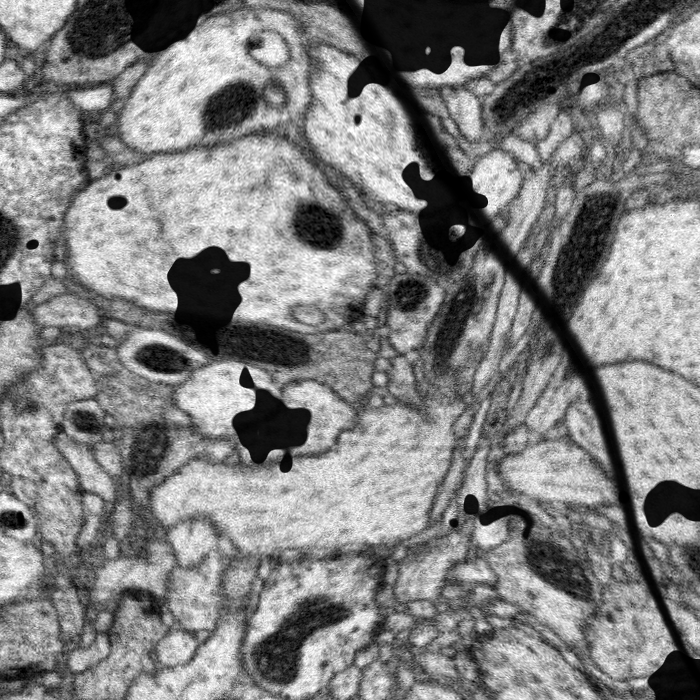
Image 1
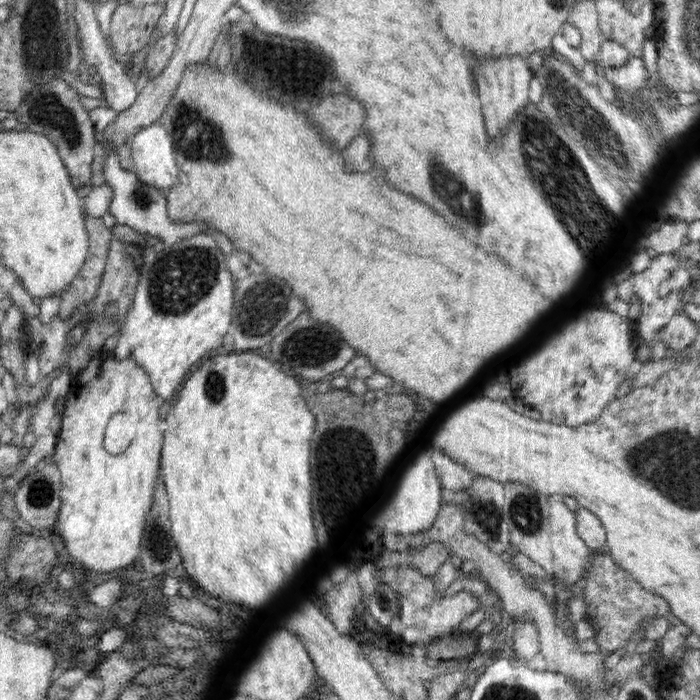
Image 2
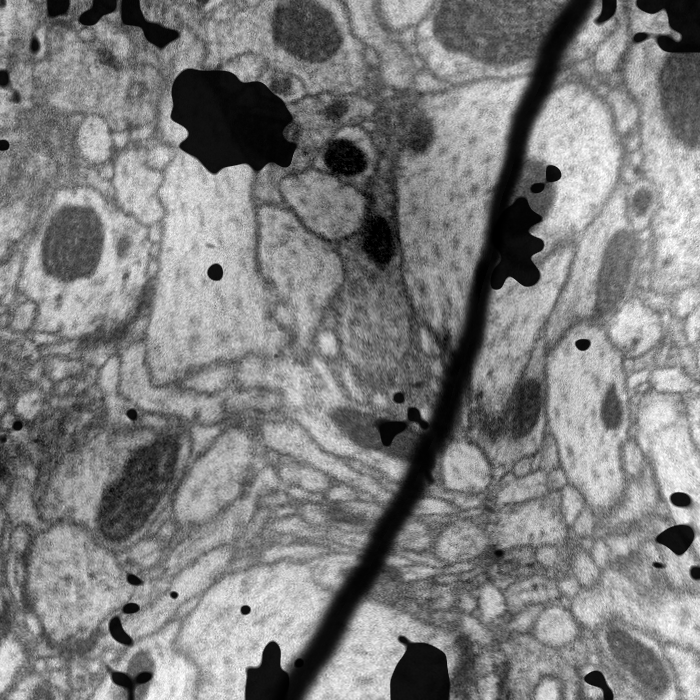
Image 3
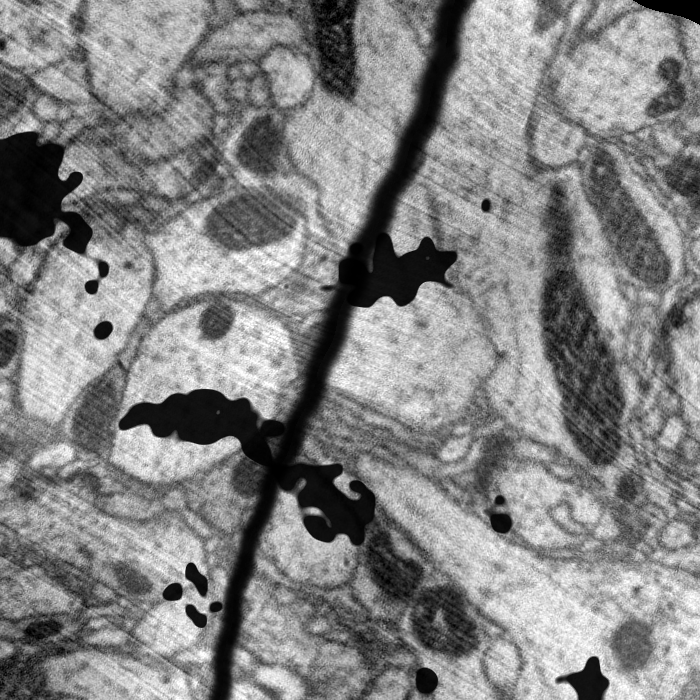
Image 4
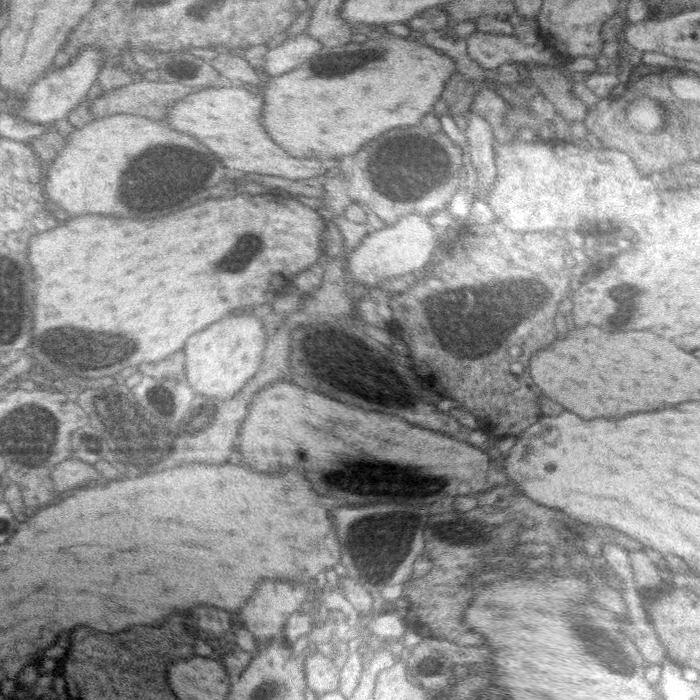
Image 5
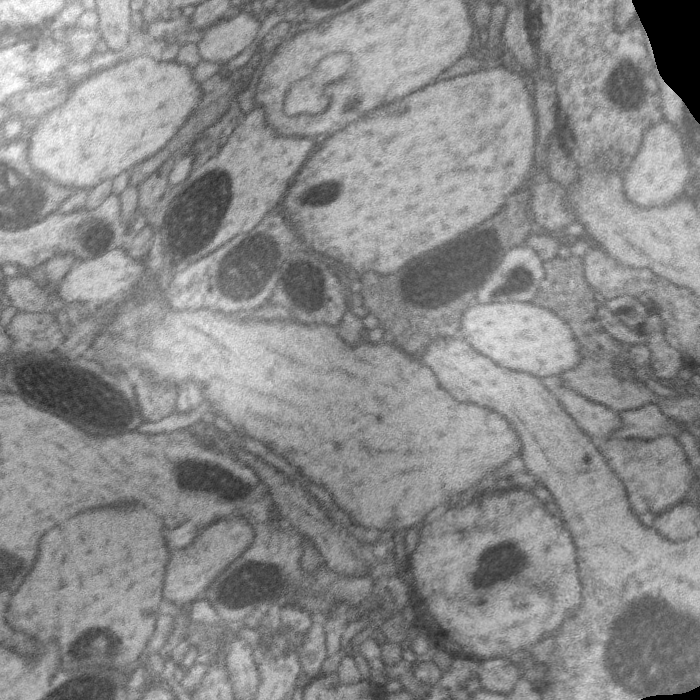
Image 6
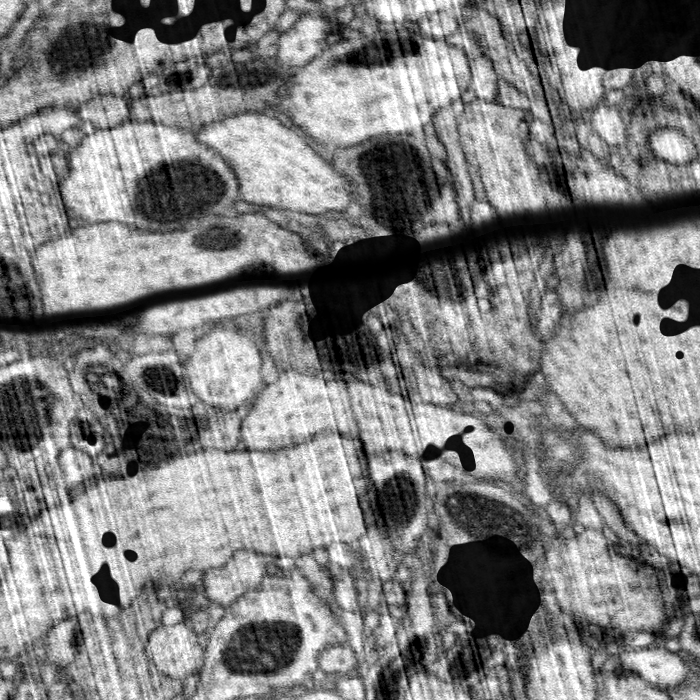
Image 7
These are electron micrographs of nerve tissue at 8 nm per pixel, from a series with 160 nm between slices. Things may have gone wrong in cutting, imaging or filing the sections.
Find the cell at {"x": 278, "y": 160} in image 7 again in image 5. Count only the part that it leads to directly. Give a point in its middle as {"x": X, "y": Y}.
{"x": 224, "y": 118}

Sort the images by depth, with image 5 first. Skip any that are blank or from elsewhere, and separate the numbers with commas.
5, 7, 3, 1, 6, 2, 4

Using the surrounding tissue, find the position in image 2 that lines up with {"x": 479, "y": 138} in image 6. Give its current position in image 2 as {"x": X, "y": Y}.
{"x": 255, "y": 564}

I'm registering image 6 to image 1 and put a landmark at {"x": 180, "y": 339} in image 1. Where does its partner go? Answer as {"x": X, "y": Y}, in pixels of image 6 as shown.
{"x": 495, "y": 268}

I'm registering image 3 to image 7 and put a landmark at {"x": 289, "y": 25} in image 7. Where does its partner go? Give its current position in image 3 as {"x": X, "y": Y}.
{"x": 645, "y": 308}

